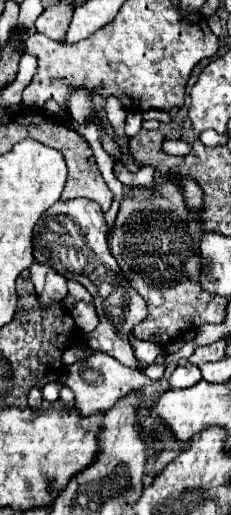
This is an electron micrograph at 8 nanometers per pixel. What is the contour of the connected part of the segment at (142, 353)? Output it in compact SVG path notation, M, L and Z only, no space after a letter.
M133 334L130 335L129 340L138 361L151 365L156 361L158 355L162 355L162 347L158 347L157 343L139 340Z

